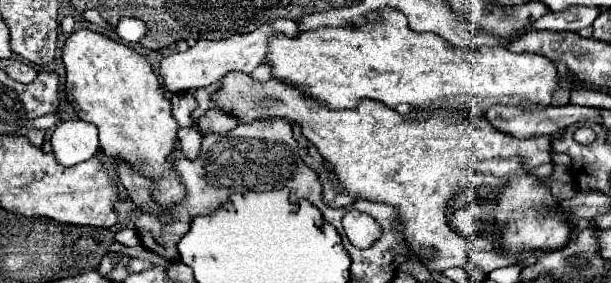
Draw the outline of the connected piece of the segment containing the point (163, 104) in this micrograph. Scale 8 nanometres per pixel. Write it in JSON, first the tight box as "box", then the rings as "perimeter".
{"box":[63,28,185,208],"perimeter":[[[81,28],[69,36],[63,48],[63,64],[67,72],[67,84],[65,84],[65,94],[69,104],[75,108],[77,116],[85,122],[93,122],[99,128],[99,144],[101,150],[107,156],[119,156],[129,160],[133,166],[139,166],[147,178],[155,182],[153,188],[153,198],[163,206],[169,208],[171,204],[179,202],[181,196],[185,194],[185,186],[179,182],[179,176],[169,168],[167,158],[177,146],[177,122],[171,116],[171,102],[163,96],[161,84],[157,82],[157,76],[151,68],[151,62],[147,56],[135,52],[133,48],[115,42],[113,38]]]}

